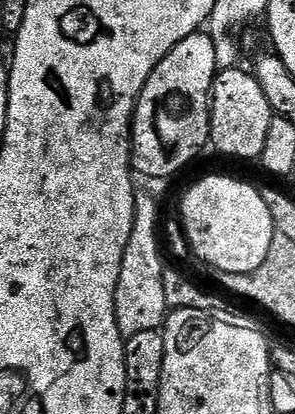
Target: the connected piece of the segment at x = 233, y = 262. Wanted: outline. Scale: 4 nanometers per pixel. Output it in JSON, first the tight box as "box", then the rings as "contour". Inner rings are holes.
{"box":[182,174,276,274],"contour":[[[210,174],[200,179],[183,196],[182,226],[195,256],[207,262],[214,272],[224,274],[247,274],[260,268],[276,233],[261,189],[226,174]]]}

